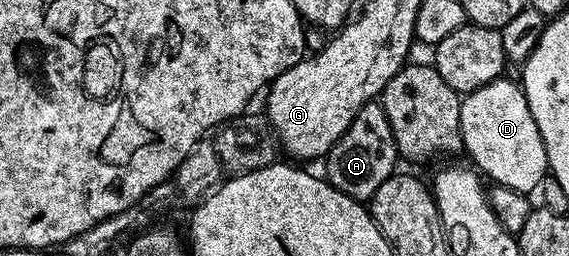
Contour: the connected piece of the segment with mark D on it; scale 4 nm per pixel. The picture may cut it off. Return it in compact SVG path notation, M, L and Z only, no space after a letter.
M500 76L492 83L462 97L462 147L465 156L470 156L469 160L487 178L490 176L489 180L493 184L530 195L533 194L533 189L548 177L546 148L536 127L536 119L532 119L525 91L517 80L509 81L508 77Z

